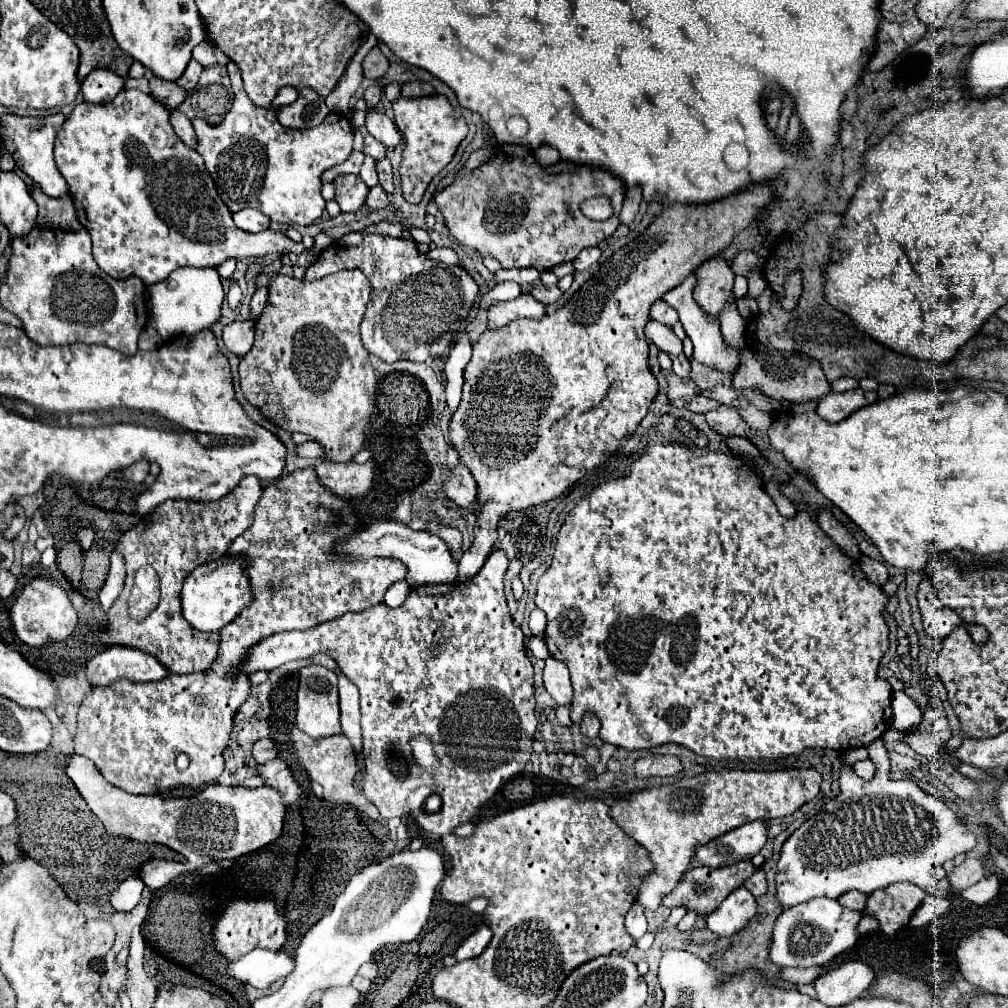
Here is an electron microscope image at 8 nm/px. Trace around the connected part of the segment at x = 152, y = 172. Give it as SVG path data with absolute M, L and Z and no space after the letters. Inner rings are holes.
M123 89L111 103L79 103L67 117L55 139L55 163L69 185L81 225L93 239L93 257L97 265L115 279L139 277L145 285L159 283L179 267L219 267L227 259L265 257L273 253L303 253L301 243L291 241L281 231L247 233L235 227L231 211L219 199L213 179L199 163L195 149L187 147L171 129L169 109L139 89ZM159 127L167 133L163 157L153 155L151 131Z

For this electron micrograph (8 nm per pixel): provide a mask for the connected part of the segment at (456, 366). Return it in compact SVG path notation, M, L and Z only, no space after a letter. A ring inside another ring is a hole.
M465 330L460 331L456 338L455 347L451 349L451 353L447 355L447 361L445 361L445 375L447 375L445 393L447 393L447 405L451 411L455 411L461 401L461 387L463 387L461 373L470 361L471 355L472 342L470 337Z

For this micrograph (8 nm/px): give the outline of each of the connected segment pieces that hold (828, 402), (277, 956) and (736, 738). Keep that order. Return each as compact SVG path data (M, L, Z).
M853 389L845 393L827 393L823 399L817 403L817 415L823 417L829 423L839 423L845 417L849 417L853 411L875 403L879 397L875 391L863 391L863 389Z
M255 949L245 957L227 963L229 979L251 985L255 989L267 989L275 981L285 979L295 967L295 959L285 955L283 951Z
M655 445L649 447L633 465L629 475L621 477L621 479L613 479L607 483L599 483L599 487L595 487L585 499L581 499L565 517L565 523L561 527L561 531L557 533L557 541L555 541L555 553L553 553L553 561L549 565L549 569L539 577L537 583L537 593L535 593L535 605L545 611L547 615L547 629L545 629L545 643L549 647L549 653L557 659L563 661L569 669L571 675L571 683L575 689L575 697L571 703L571 719L573 721L581 721L585 711L593 711L599 721L601 721L601 731L599 737L603 743L615 745L615 747L623 747L627 751L635 751L635 749L651 749L651 747L659 747L665 743L675 743L675 745L683 745L691 751L695 751L697 755L709 757L709 759L781 759L781 757L789 757L789 755L799 755L805 749L835 749L835 751L847 751L847 749L855 749L855 747L867 747L869 743L873 743L875 739L879 739L889 727L891 727L891 685L887 681L879 681L877 677L877 669L881 663L881 657L887 651L887 637L889 637L889 629L887 623L881 615L883 607L887 603L887 597L883 595L881 587L869 583L863 575L863 571L859 569L857 561L853 561L851 557L845 557L841 553L841 549L833 543L833 539L829 539L821 527L807 515L807 513L797 513L793 519L785 519L779 515L773 499L765 493L765 489L761 487L761 477L753 471L753 467L745 465L743 459L737 459L729 453L703 453L697 455L681 445Z

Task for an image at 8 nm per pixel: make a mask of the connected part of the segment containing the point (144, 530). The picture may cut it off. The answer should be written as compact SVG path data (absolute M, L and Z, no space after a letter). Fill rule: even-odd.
M253 475L243 477L239 487L225 495L223 499L211 503L199 501L181 501L171 499L161 503L155 513L149 513L147 519L141 519L139 525L129 529L119 541L119 553L125 559L127 581L121 597L115 601L115 607L109 617L109 627L105 633L99 633L105 645L125 645L135 647L157 657L171 673L193 673L207 671L218 655L220 635L217 632L203 632L193 629L181 615L181 585L185 577L199 565L227 555L229 545L235 537L243 535L255 515L255 505L261 497L261 483ZM141 565L151 565L161 579L161 599L155 611L143 621L133 621L127 615L129 599L129 581L133 581L135 571Z

